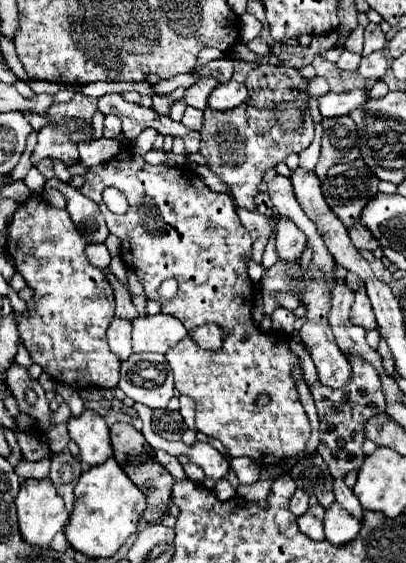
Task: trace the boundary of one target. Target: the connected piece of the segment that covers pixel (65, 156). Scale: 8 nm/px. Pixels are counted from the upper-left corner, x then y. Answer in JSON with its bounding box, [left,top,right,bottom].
[31,123,91,167]

